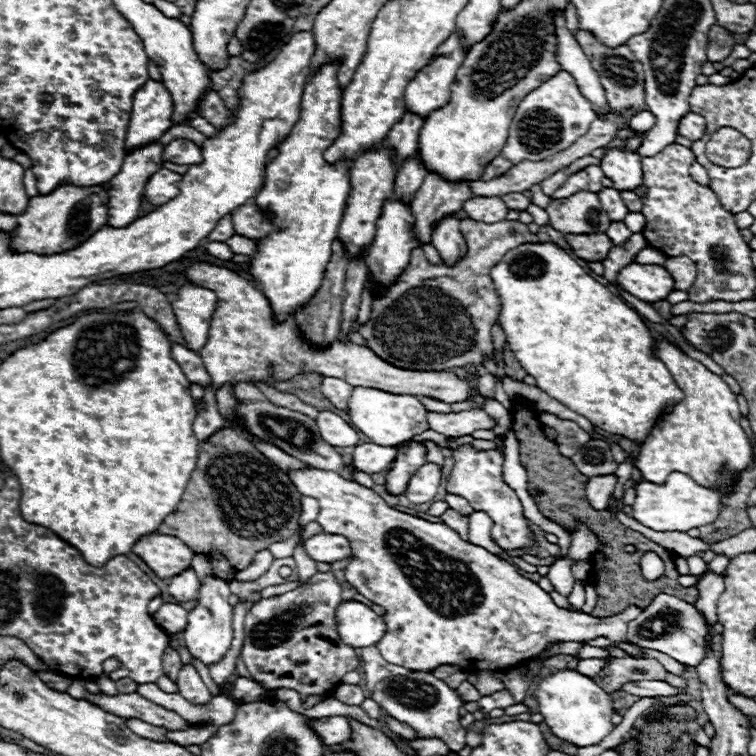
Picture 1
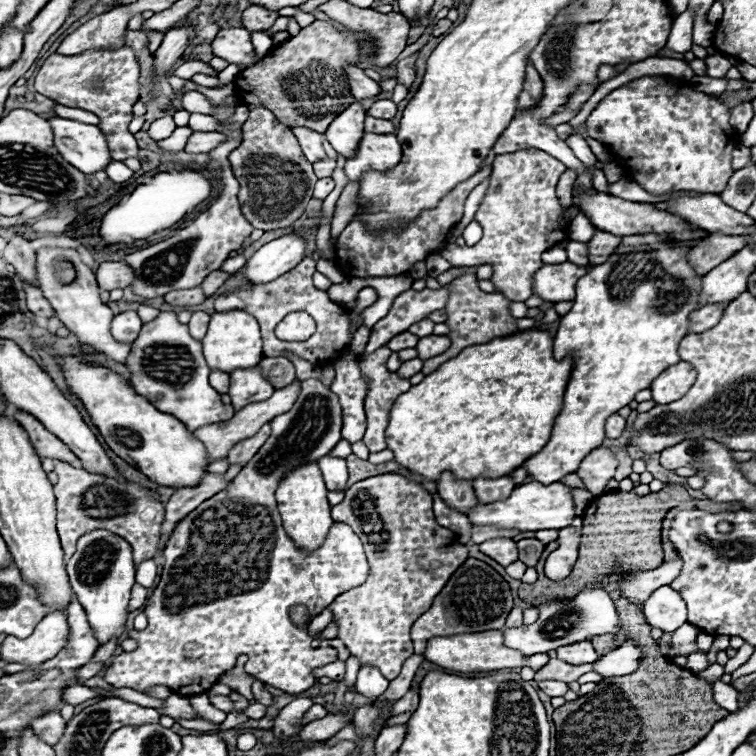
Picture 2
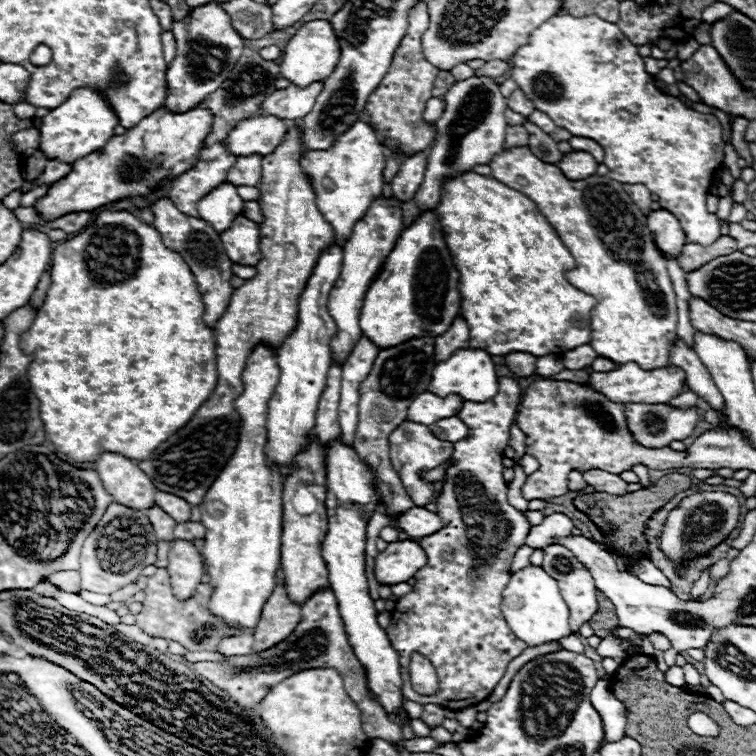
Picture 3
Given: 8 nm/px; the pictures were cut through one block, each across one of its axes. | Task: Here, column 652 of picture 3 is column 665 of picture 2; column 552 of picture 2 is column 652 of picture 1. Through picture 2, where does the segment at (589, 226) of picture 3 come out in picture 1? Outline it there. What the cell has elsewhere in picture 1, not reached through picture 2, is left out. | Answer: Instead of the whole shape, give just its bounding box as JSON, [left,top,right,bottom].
[636,338,752,486]

